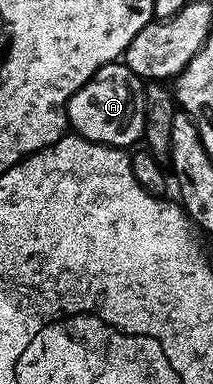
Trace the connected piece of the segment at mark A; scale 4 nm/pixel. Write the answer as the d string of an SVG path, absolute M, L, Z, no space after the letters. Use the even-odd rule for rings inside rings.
M115 60L101 66L66 101L66 120L69 129L82 138L99 142L102 146L133 147L133 142L143 137L145 128L140 79L121 61Z

